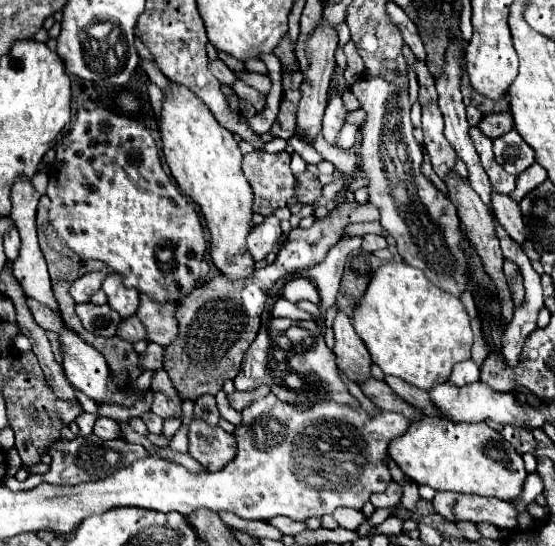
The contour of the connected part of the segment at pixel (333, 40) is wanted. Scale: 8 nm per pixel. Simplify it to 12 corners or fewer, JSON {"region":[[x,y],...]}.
{"region":[[319,25],[307,41],[297,127],[321,131],[337,33]]}

